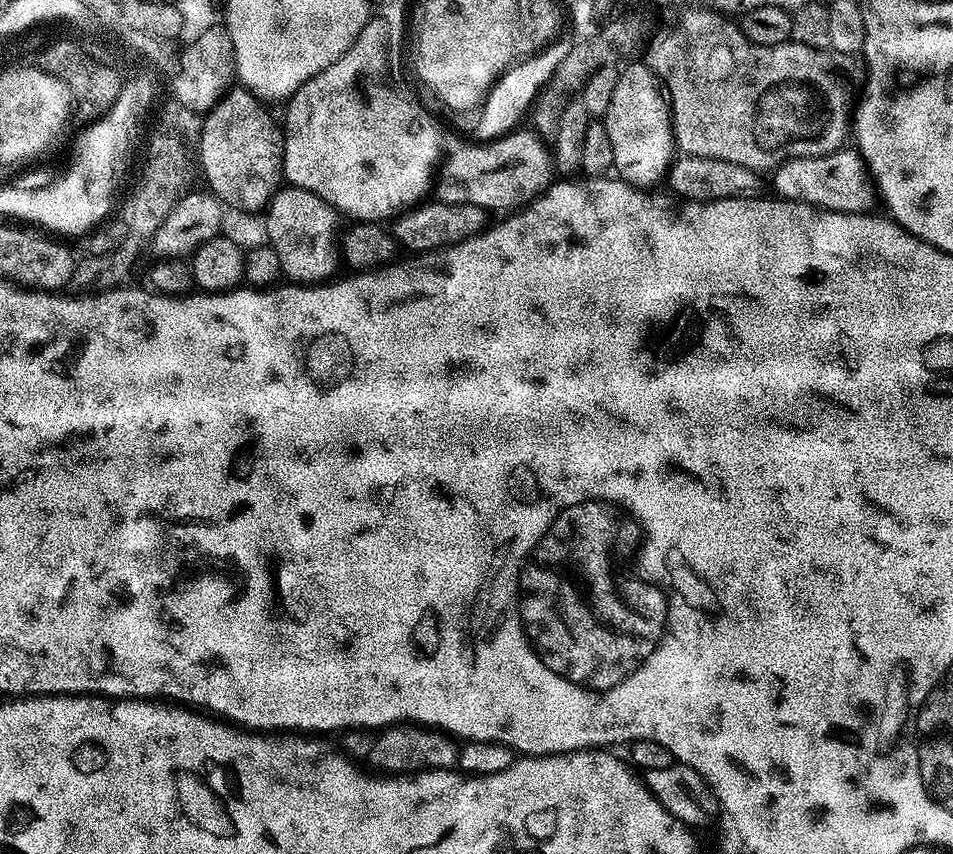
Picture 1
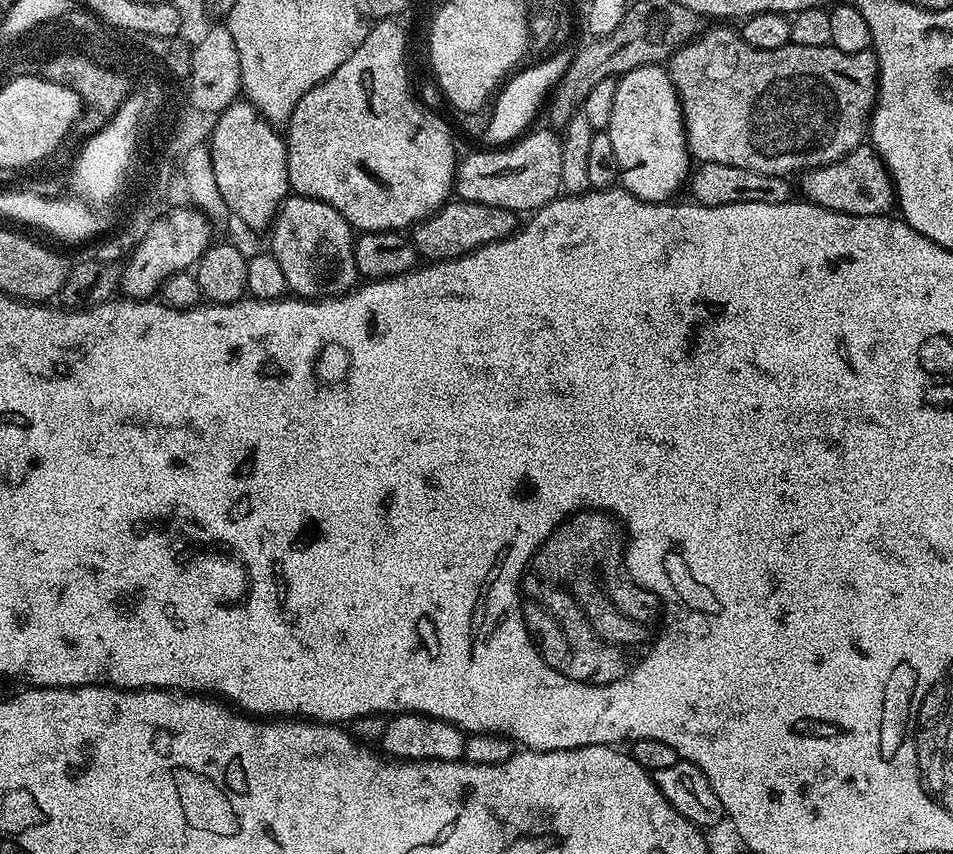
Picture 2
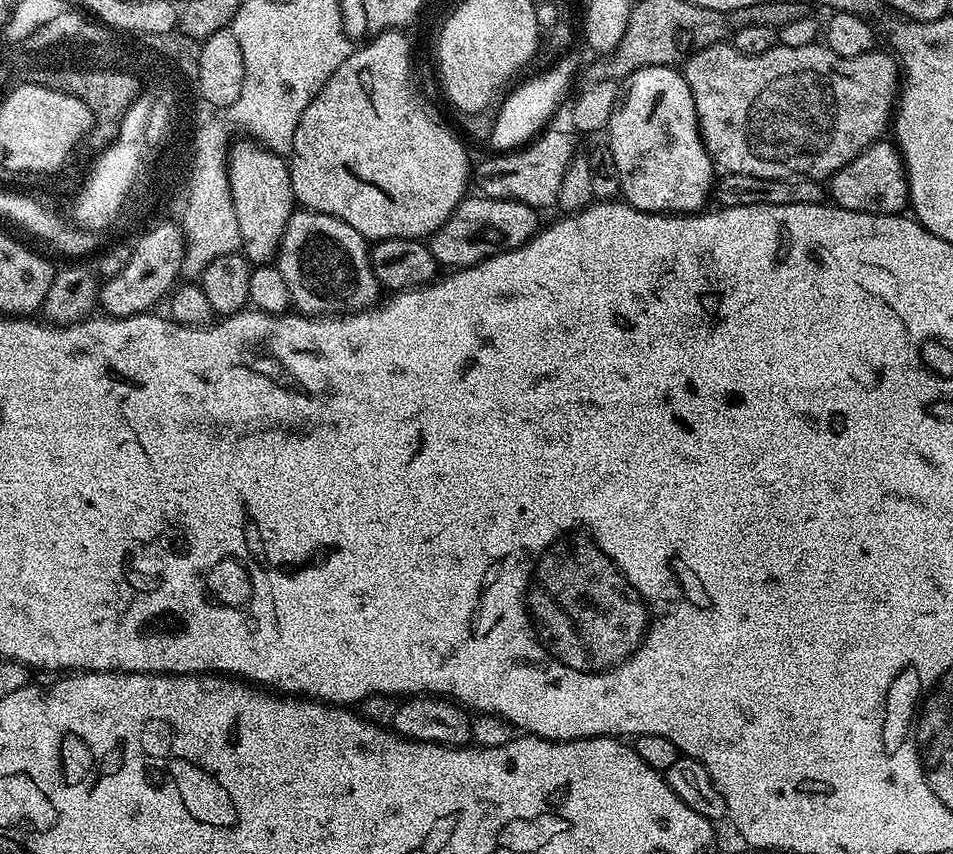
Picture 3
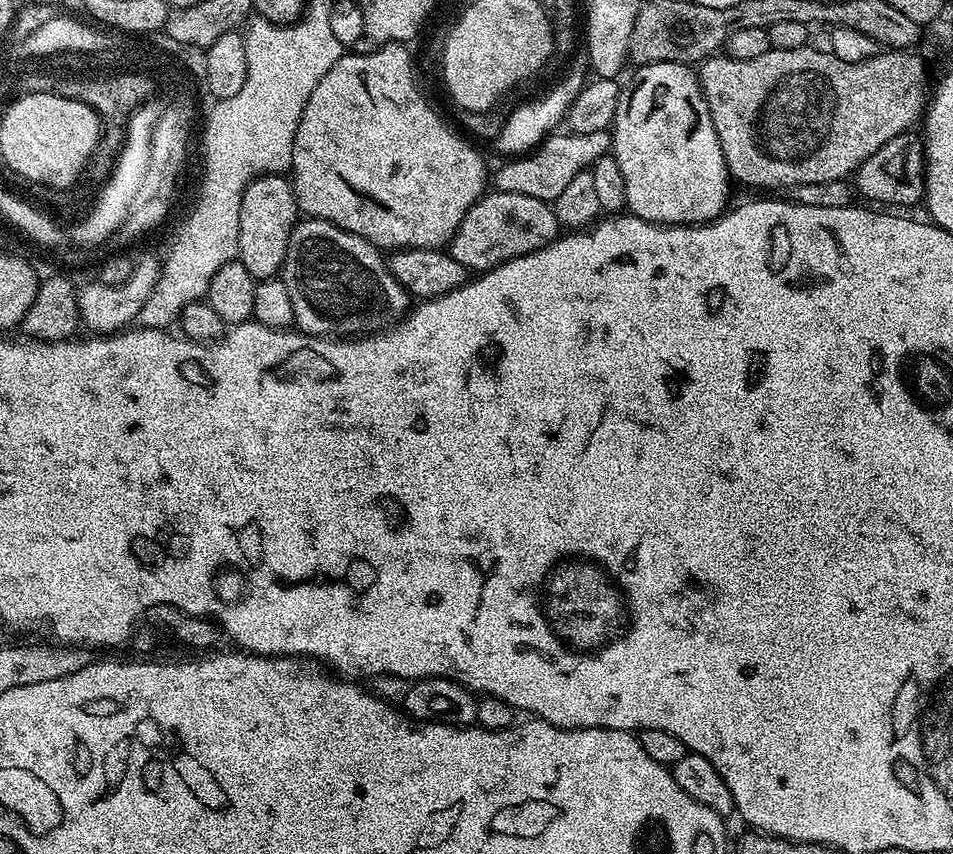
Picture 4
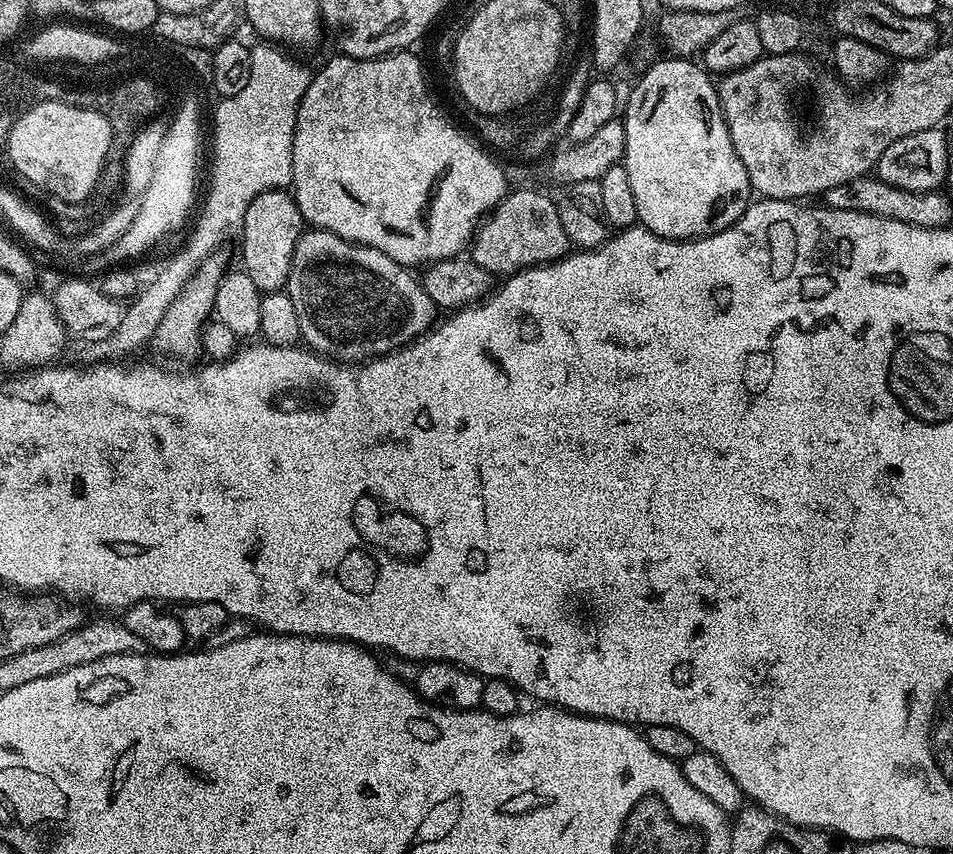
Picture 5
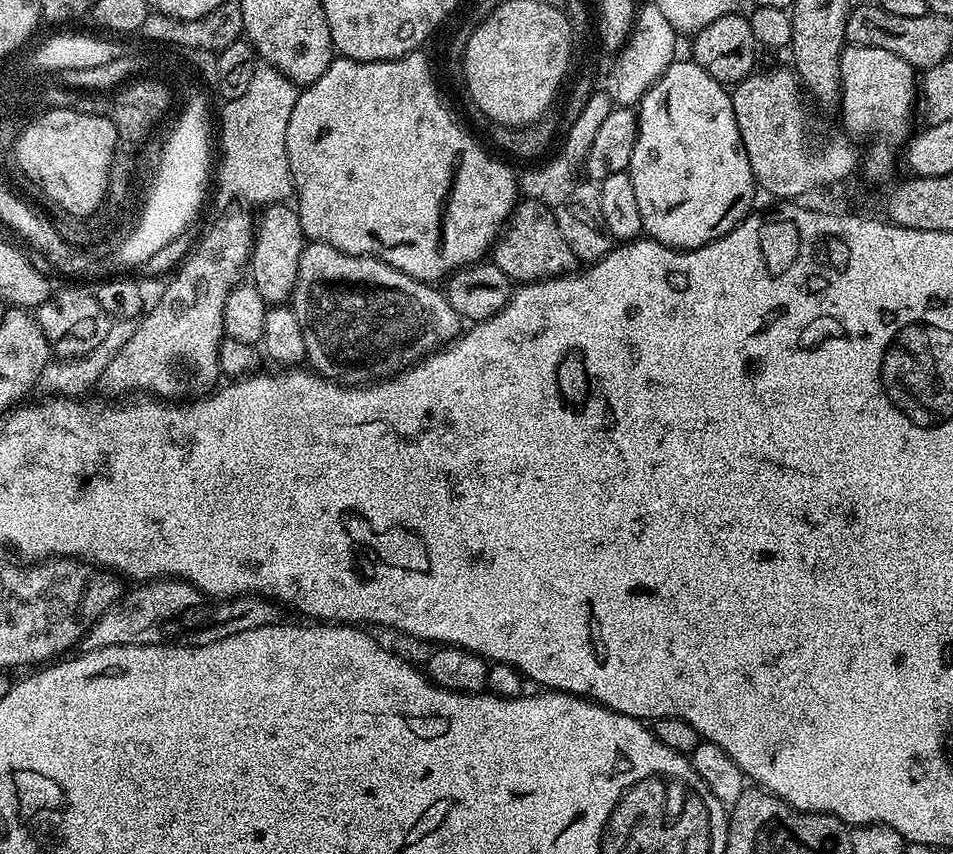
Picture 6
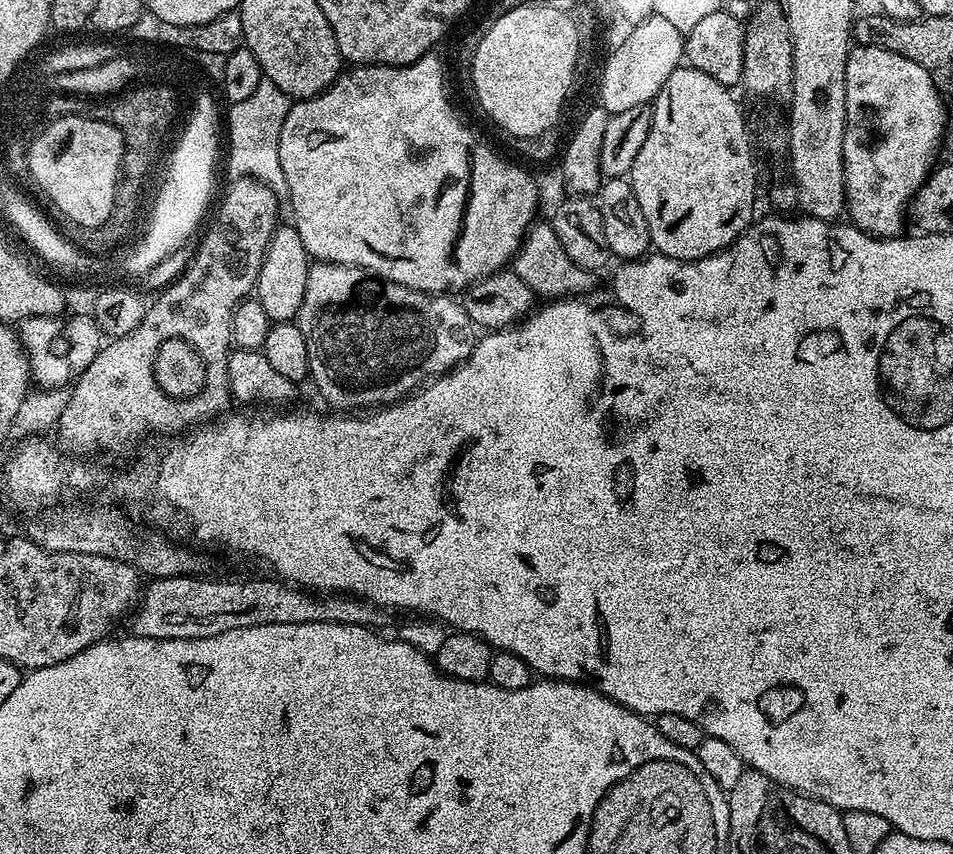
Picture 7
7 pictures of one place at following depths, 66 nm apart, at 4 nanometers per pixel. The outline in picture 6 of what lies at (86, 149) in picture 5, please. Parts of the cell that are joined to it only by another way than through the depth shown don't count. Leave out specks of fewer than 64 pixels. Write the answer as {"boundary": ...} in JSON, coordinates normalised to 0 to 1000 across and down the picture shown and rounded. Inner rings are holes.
{"boundary":[[[52,128],[46,130],[42,144],[29,151],[25,163],[21,165],[21,187],[25,197],[43,213],[42,225],[52,232],[63,235],[76,248],[92,248],[99,244],[109,219],[109,204],[112,196],[120,194],[120,185],[124,178],[122,167],[122,149],[106,136],[79,131],[78,128]]]}

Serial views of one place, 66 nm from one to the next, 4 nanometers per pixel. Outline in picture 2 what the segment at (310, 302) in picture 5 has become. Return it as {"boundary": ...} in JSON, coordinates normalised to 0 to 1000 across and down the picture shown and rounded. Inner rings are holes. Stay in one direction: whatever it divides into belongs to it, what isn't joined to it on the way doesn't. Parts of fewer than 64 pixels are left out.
{"boundary":[[[303,227],[294,235],[294,245],[290,247],[290,256],[283,263],[285,287],[283,294],[292,311],[296,311],[296,321],[300,321],[302,342],[315,349],[343,349],[358,345],[376,333],[376,320],[371,307],[371,268],[369,263],[346,241],[337,234],[324,230]]]}

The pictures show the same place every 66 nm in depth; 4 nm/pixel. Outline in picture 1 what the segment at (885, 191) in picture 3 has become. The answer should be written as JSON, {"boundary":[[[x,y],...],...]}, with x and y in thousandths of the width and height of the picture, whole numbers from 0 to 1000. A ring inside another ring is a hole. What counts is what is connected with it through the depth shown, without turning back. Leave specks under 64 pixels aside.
{"boundary":[[[882,171],[866,183],[826,187],[809,203],[813,228],[821,234],[835,234],[851,244],[866,244],[872,248],[910,249],[917,234],[917,218],[907,187],[894,171]]]}

